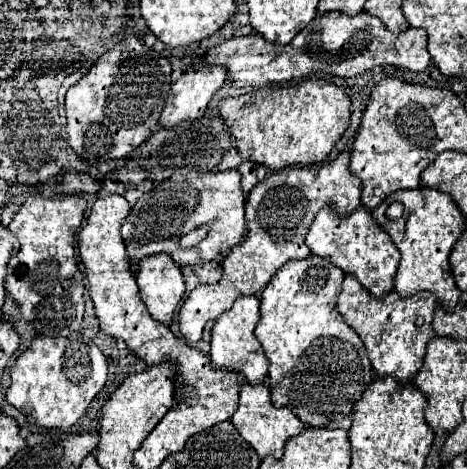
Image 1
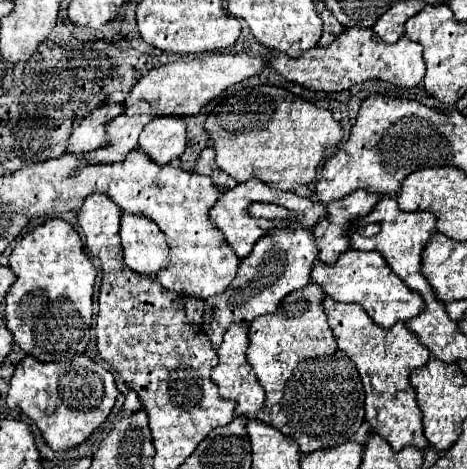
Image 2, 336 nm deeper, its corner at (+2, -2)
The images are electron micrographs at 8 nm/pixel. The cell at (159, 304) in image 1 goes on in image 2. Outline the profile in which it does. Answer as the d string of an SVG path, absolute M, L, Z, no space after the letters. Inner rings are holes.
M122 214L120 240L126 266L140 274L156 278L160 270L168 268L170 248L164 232L148 218Z

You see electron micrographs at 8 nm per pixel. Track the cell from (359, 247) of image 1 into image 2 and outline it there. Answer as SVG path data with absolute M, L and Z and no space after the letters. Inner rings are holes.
M348 248L336 260L336 264L322 264L316 262L312 268L310 278L324 288L324 292L338 302L356 302L360 304L368 316L380 324L382 328L390 328L396 322L406 322L422 310L422 298L412 292L386 264L380 252L360 252Z

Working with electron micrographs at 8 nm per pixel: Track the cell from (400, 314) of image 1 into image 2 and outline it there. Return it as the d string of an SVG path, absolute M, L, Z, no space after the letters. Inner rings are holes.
M326 296L322 306L338 348L350 356L360 372L366 392L366 420L370 422L372 430L386 438L394 450L404 446L426 448L428 440L422 434L422 412L416 404L410 372L430 360L430 350L420 344L420 340L406 328L404 322L396 322L392 328L382 328L366 314L360 304L342 304Z

